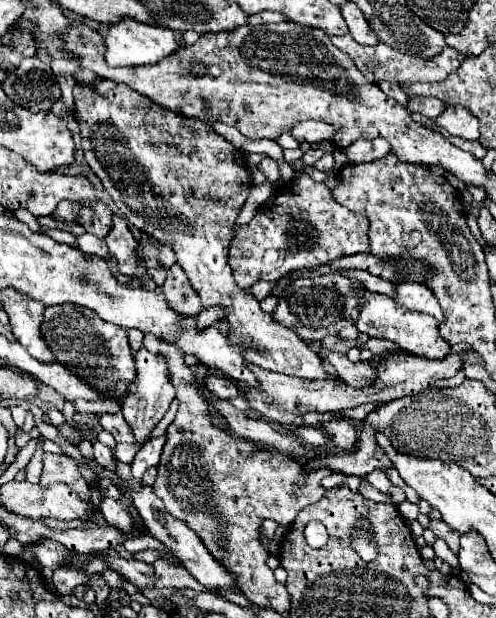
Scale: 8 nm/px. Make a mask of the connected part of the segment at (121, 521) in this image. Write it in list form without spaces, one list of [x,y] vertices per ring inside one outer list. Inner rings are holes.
[[[103,498],[101,506],[99,506],[103,518],[107,520],[109,526],[117,528],[119,532],[123,532],[125,536],[131,536],[133,534],[133,522],[131,522],[131,516],[123,510],[123,506],[113,500],[113,498]]]

